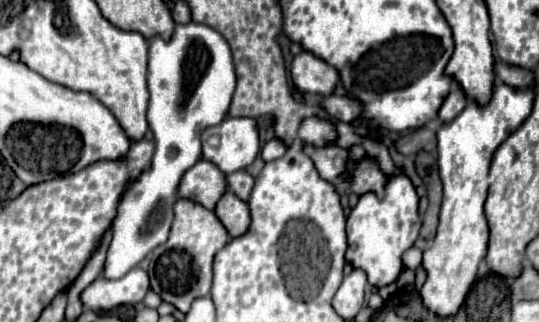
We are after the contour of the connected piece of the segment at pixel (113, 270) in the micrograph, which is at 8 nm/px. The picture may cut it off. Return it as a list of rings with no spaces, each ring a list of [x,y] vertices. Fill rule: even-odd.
[[[194,22],[176,24],[174,36],[168,42],[152,38],[148,52],[148,126],[154,132],[156,152],[150,168],[134,178],[118,202],[118,212],[110,226],[112,242],[102,268],[104,278],[122,278],[158,244],[168,240],[178,184],[184,172],[202,156],[200,134],[224,120],[234,86],[236,76],[230,46],[214,28]]]

